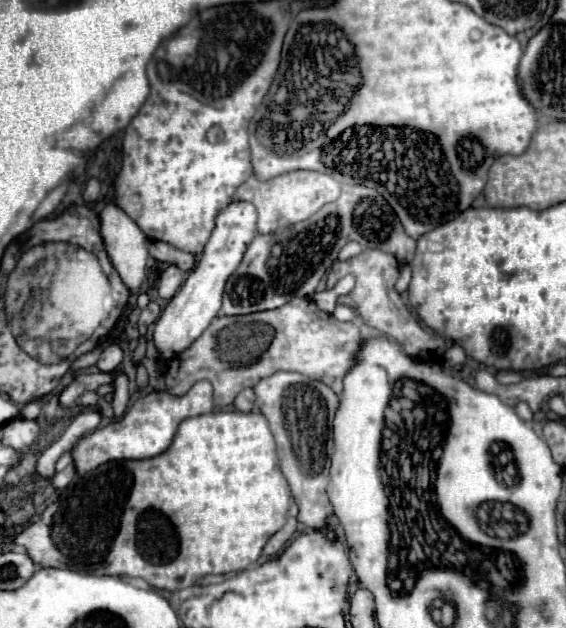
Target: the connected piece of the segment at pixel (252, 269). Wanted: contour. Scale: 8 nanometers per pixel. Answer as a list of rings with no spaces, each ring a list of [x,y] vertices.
[[[344,184],[340,198],[322,206],[306,222],[282,228],[268,236],[256,236],[252,240],[240,266],[226,282],[218,316],[238,316],[280,308],[294,296],[312,298],[318,282],[336,262],[340,248],[350,240],[360,242],[364,248],[390,252],[398,256],[400,264],[410,264],[416,250],[416,240],[404,232],[398,216],[378,190],[360,184]]]

